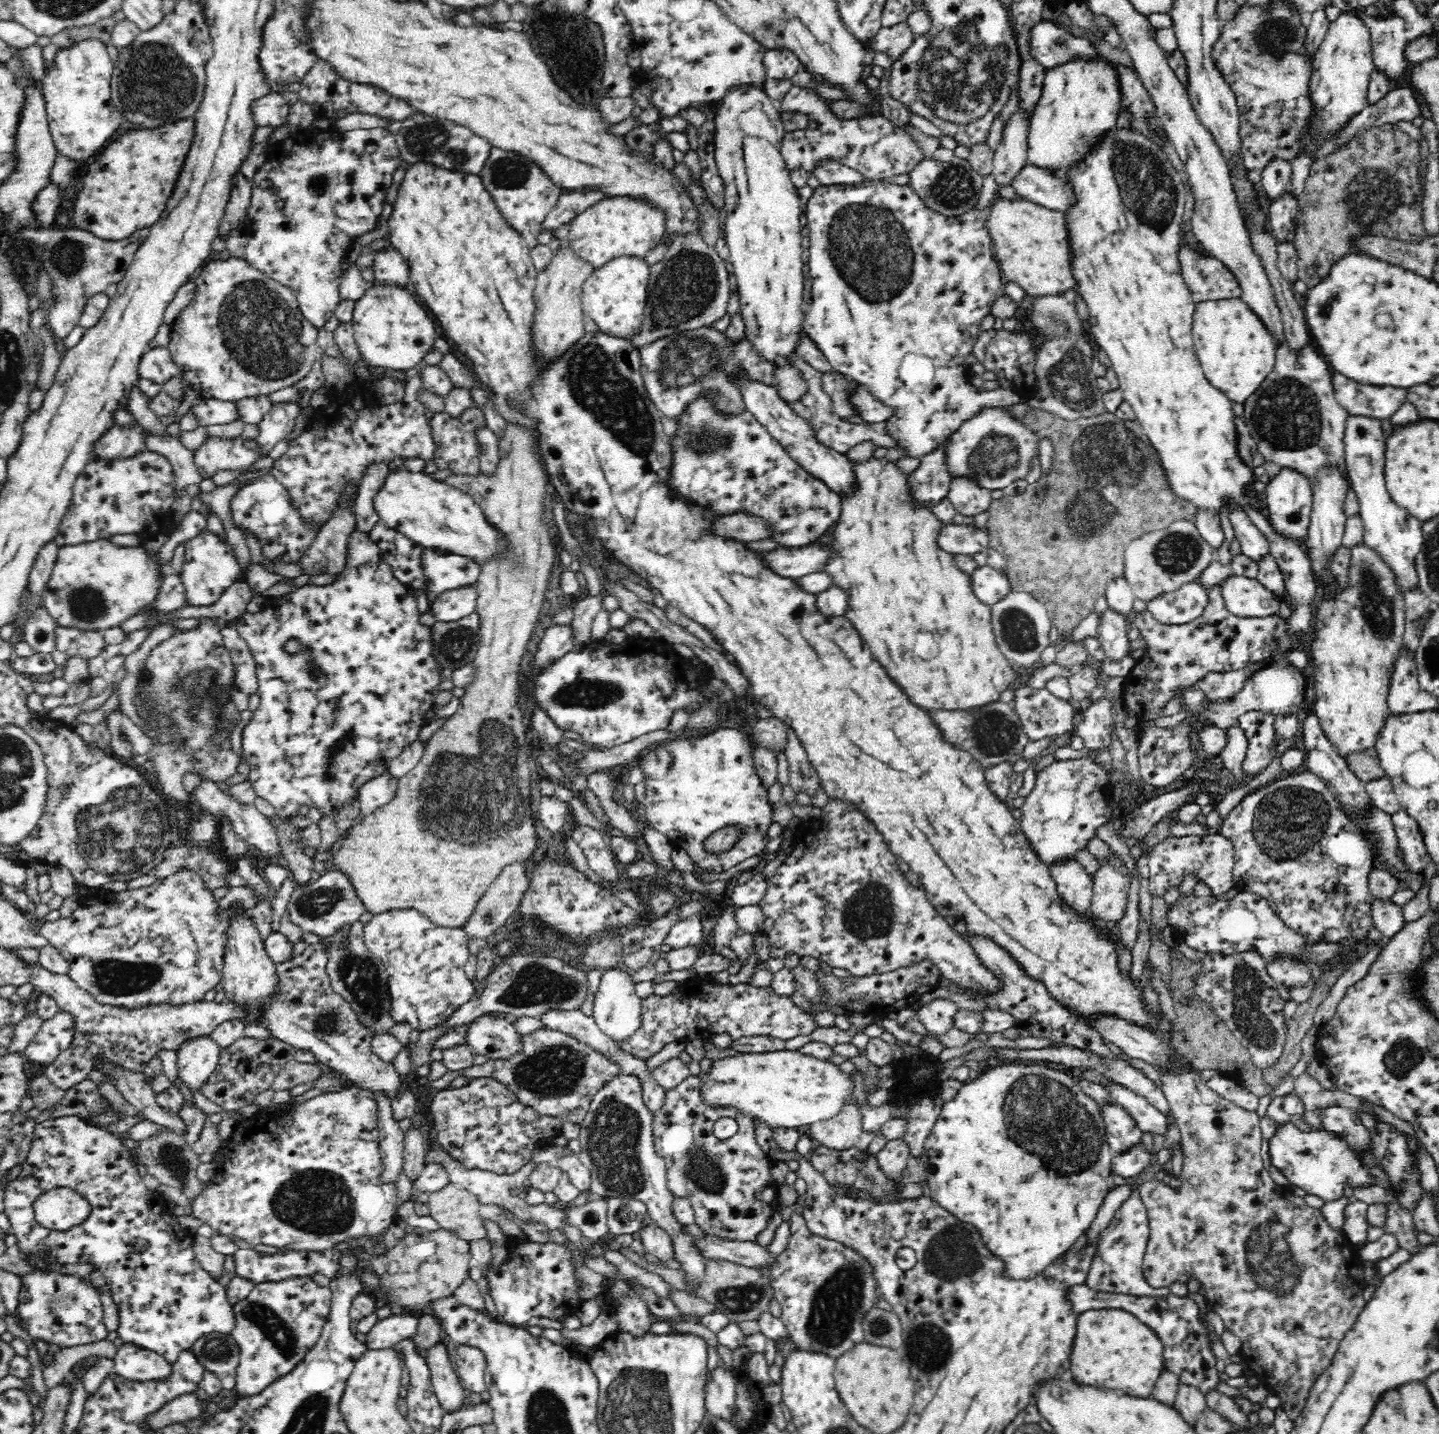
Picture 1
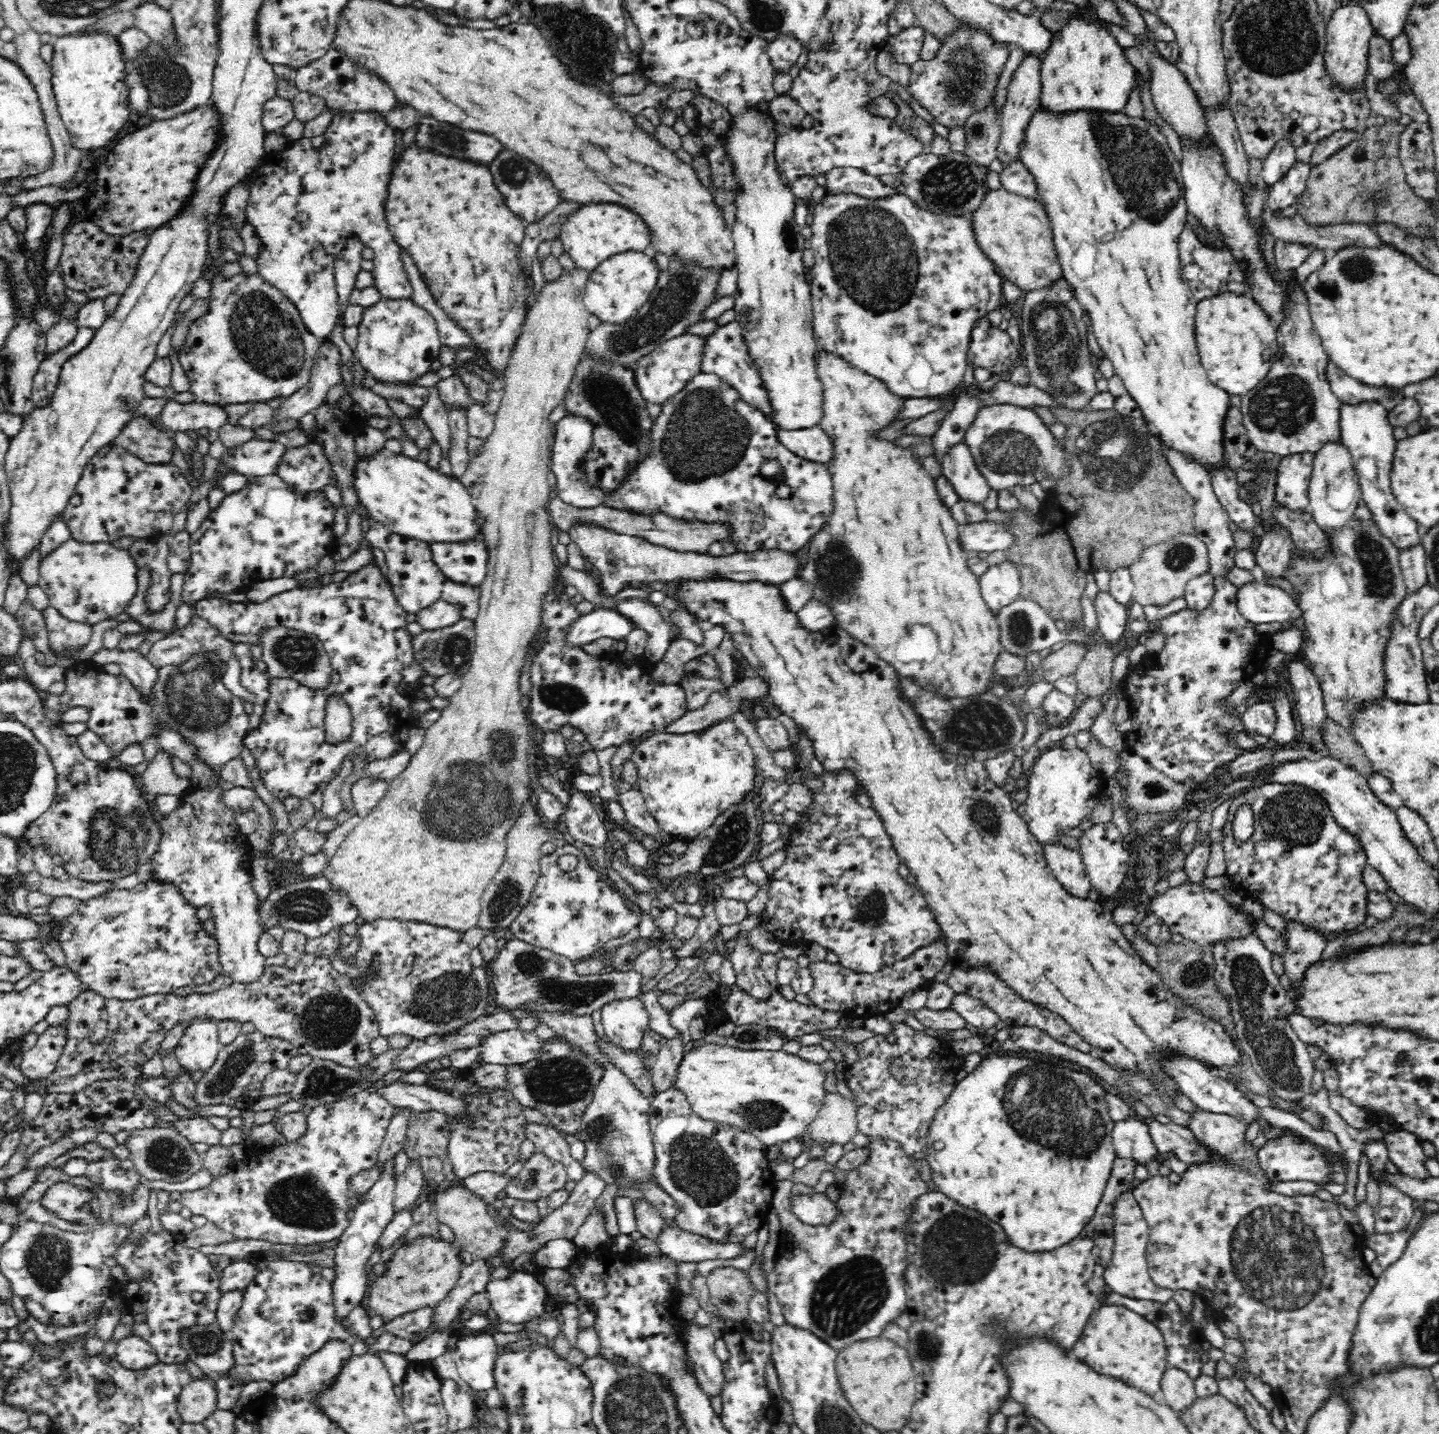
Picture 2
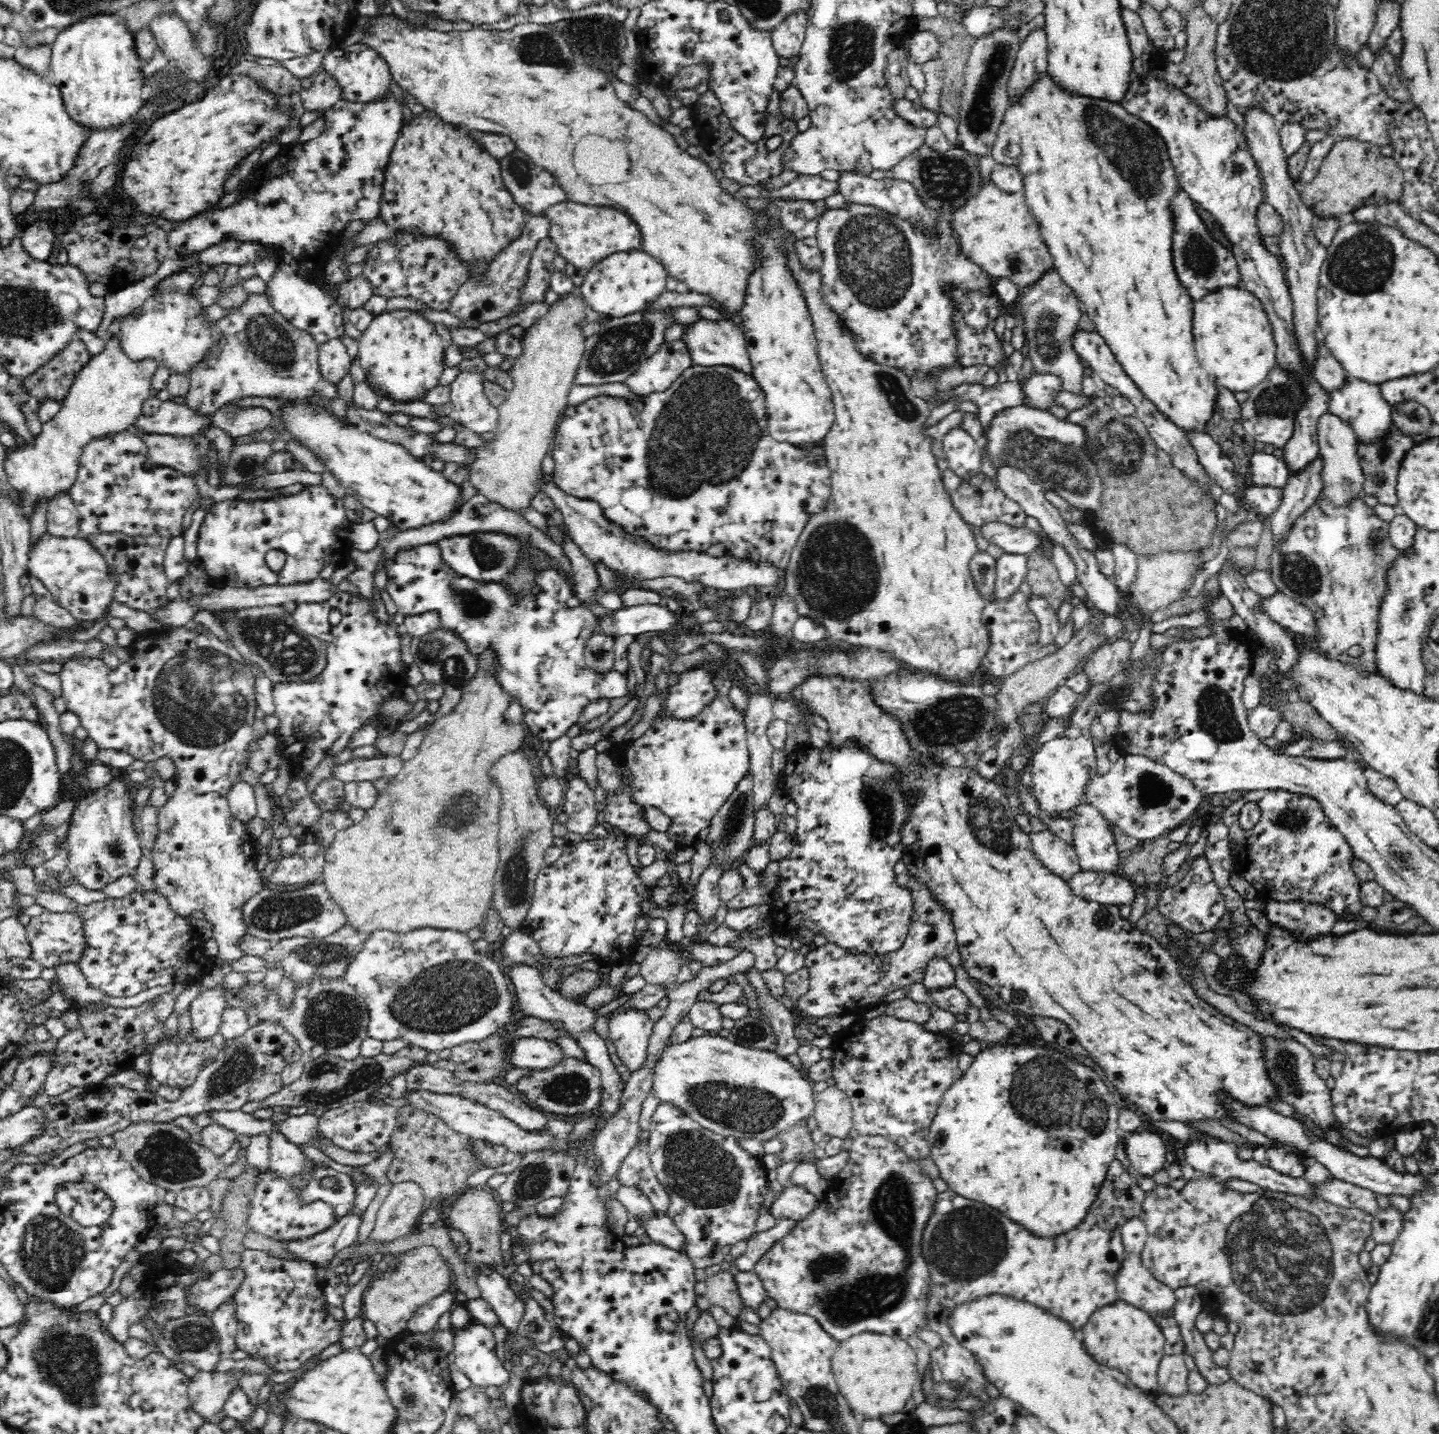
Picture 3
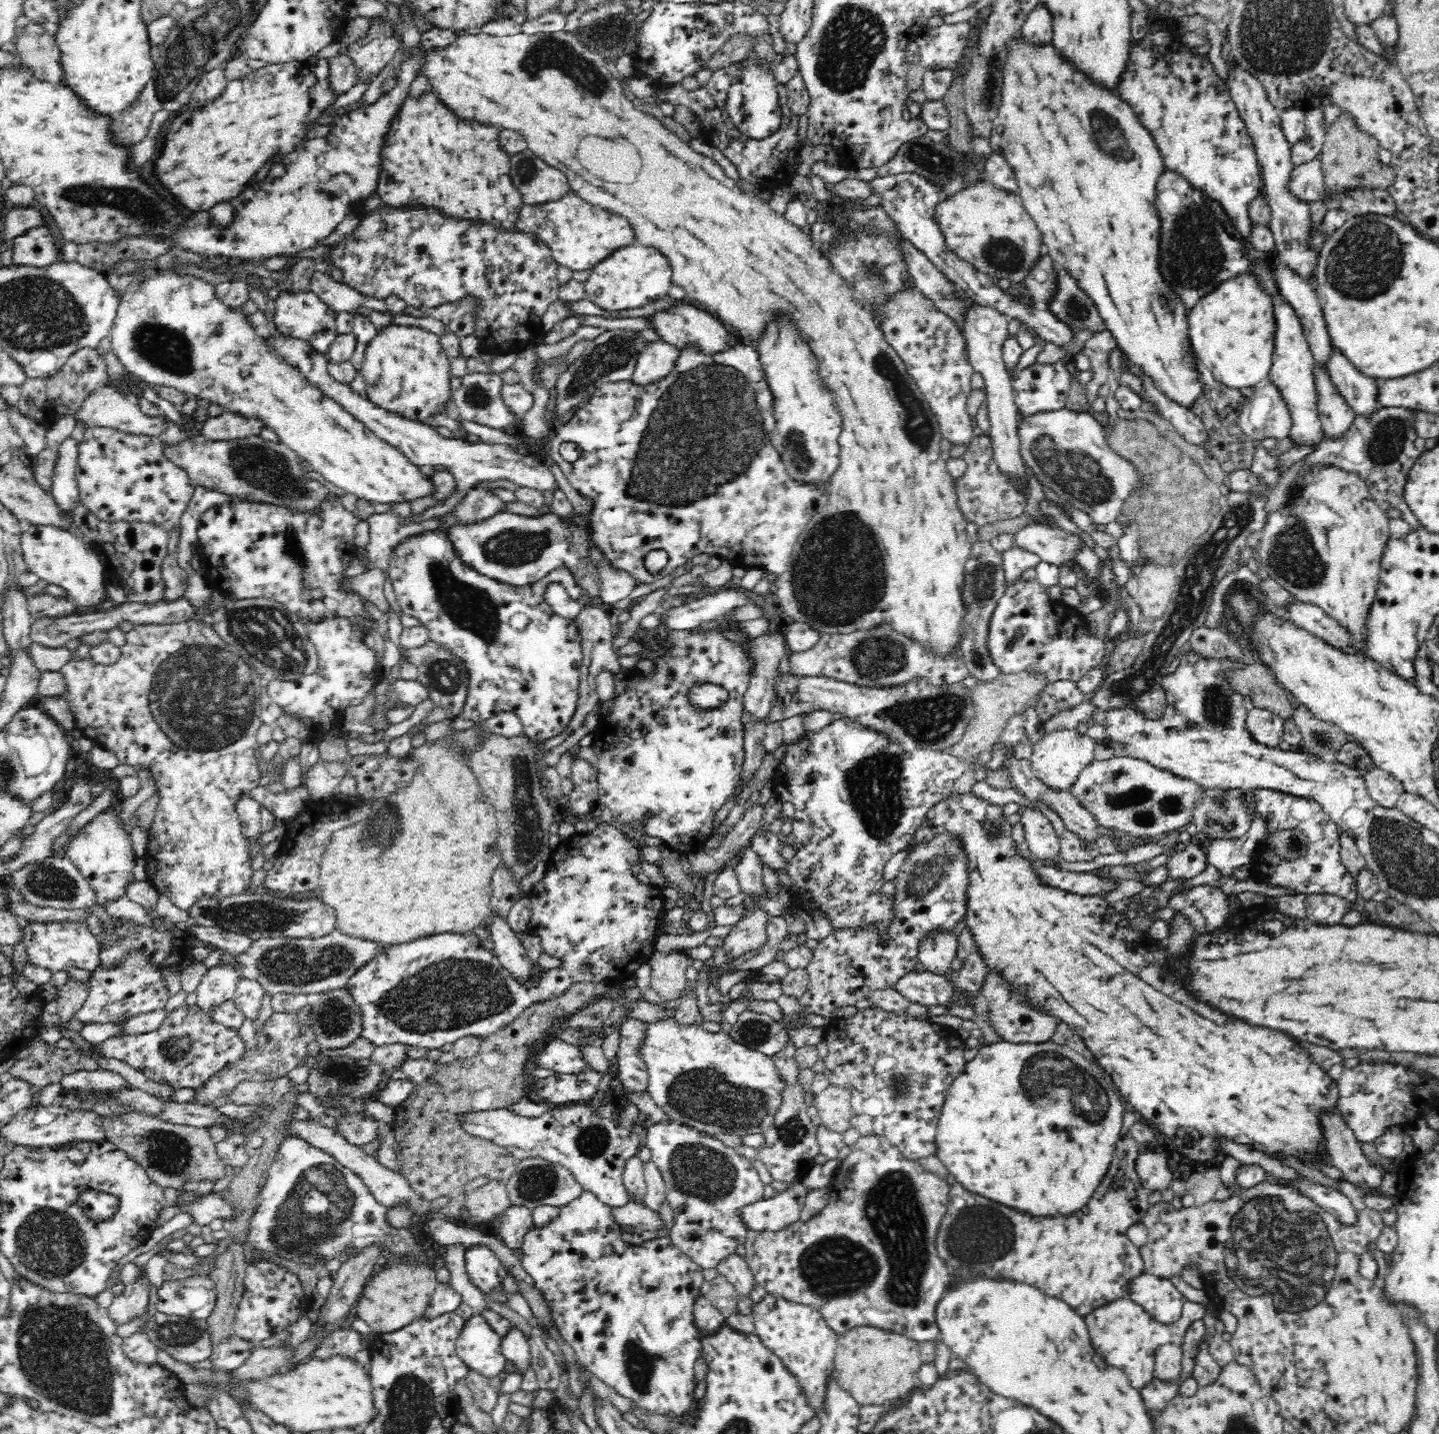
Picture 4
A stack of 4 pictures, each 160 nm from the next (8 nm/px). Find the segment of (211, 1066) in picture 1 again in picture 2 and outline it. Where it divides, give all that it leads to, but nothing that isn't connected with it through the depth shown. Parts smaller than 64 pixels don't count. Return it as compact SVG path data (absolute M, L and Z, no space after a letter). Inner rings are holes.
M198 1016L190 1020L184 1032L175 1049L179 1064L192 1073L206 1072L216 1062L222 1047L218 1023L209 1016Z

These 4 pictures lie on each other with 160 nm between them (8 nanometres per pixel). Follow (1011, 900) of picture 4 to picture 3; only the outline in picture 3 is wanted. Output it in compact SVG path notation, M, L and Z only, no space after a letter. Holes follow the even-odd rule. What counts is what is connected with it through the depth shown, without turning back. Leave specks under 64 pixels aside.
M812 676L804 684L796 686L789 694L801 708L816 713L817 716L824 718L828 722L826 732L828 732L830 743L838 743L839 745L848 739L854 739L862 747L868 747L876 757L896 763L902 769L903 780L901 784L903 784L903 788L912 789L914 793L918 794L912 816L910 816L910 820L908 820L908 824L904 826L904 832L902 832L903 854L901 860L906 866L907 873L914 875L914 877L920 877L930 887L934 897L938 901L942 901L948 909L952 909L952 921L954 921L956 927L955 933L957 946L960 950L961 965L964 966L970 980L978 980L978 982L986 984L1014 1012L1026 1013L1028 1016L1034 1017L1052 1018L1068 1025L1073 1037L1094 1058L1096 1068L1101 1070L1106 1081L1114 1089L1120 1100L1134 1107L1149 1122L1153 1120L1184 1122L1184 1124L1187 1124L1187 1122L1194 1124L1194 1122L1200 1122L1200 1120L1216 1120L1216 1122L1228 1120L1228 1122L1232 1122L1232 1120L1235 1120L1235 1116L1227 1108L1222 1096L1239 1102L1246 1109L1254 1109L1255 1107L1268 1109L1268 1106L1272 1106L1274 1100L1280 1100L1280 1086L1276 1085L1272 1077L1270 1077L1270 1070L1268 1070L1266 1057L1264 1057L1267 1052L1265 1038L1252 1030L1252 1027L1220 1014L1214 1006L1202 1001L1191 988L1191 985L1187 983L1187 978L1181 974L1180 965L1176 963L1176 958L1168 951L1168 947L1164 947L1158 939L1150 936L1149 933L1134 929L1134 926L1130 924L1130 920L1124 918L1122 913L1120 914L1120 906L1080 898L1072 892L1072 889L1061 876L1049 871L1036 858L1034 851L1031 849L1029 835L1020 830L1016 817L1012 814L1012 807L1008 805L1005 788L999 778L996 781L986 781L977 773L977 770L952 766L941 768L941 766L931 764L928 757L922 757L922 755L912 750L908 739L903 735L899 722L873 705L871 694L869 694L870 684L870 680L868 682L852 682L851 680L843 680L843 678Z

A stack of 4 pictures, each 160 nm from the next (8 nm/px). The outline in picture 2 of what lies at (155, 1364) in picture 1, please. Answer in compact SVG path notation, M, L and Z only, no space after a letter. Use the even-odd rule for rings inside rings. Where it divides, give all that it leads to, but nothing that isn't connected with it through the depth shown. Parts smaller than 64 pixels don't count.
M134 1334L124 1337L119 1343L118 1357L124 1367L134 1370L143 1369L159 1360L148 1341Z

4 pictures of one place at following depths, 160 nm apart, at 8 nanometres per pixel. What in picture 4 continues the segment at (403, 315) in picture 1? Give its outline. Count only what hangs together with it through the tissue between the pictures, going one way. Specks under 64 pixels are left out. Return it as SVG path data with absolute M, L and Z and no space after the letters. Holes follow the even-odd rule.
M390 324L380 328L376 338L367 345L360 373L365 380L365 396L370 402L404 418L430 424L432 416L446 414L446 410L448 410L448 402L453 396L450 384L451 368L448 356L444 353L442 345L440 345L440 337L437 334L413 326L410 328Z

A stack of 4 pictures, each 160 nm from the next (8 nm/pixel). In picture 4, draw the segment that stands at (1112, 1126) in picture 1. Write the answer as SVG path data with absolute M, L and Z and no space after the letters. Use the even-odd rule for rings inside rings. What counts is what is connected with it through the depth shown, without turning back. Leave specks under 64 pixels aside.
M1152 1147L1143 1148L1136 1158L1136 1172L1141 1185L1149 1192L1164 1192L1170 1188L1176 1175L1170 1171L1165 1152Z

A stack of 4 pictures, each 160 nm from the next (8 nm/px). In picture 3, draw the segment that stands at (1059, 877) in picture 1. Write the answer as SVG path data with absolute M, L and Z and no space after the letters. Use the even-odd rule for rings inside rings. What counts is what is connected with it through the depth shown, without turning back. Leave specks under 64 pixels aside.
M1050 829L1031 831L1028 835L1036 858L1049 871L1066 880L1081 869L1073 845L1064 842Z

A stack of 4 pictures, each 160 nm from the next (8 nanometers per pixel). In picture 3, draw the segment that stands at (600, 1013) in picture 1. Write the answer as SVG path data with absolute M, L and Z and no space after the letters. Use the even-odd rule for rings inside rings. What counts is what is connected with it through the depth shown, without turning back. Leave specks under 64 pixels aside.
M629 1011L613 1016L610 1035L622 1064L636 1072L648 1061L648 1050L655 1023L644 1011Z

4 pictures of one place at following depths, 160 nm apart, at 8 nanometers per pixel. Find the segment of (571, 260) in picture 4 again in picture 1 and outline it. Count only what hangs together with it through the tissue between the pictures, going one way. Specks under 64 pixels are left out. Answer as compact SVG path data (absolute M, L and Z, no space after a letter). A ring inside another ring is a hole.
M612 198L600 200L589 206L584 212L577 214L570 221L570 231L566 239L569 241L571 251L584 262L595 269L605 262L620 255L636 255L644 258L650 250L662 241L665 229L664 217L648 210L644 202L632 202L632 198Z

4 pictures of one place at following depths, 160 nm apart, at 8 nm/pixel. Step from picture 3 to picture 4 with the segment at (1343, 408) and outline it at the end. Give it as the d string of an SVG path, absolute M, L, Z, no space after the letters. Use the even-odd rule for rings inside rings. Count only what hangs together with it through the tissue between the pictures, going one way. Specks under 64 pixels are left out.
M1332 345L1329 348L1326 367L1332 377L1332 383L1340 394L1344 395L1355 414L1368 414L1379 408L1378 380L1356 370L1356 366L1346 358L1340 347Z

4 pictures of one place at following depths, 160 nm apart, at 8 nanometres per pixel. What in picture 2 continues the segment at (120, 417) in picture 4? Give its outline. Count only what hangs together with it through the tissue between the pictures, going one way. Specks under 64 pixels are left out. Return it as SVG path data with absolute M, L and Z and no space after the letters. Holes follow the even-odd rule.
M168 399L159 414L156 425L185 435L186 432L207 433L218 430L227 423L227 416L222 406L192 402L182 404L176 399Z

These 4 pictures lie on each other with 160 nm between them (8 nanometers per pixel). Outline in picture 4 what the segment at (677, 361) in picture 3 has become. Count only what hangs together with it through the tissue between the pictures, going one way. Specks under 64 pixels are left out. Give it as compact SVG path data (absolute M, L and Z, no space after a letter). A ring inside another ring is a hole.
M662 340L647 341L638 355L631 380L638 385L658 382L673 369L679 352L677 346Z

